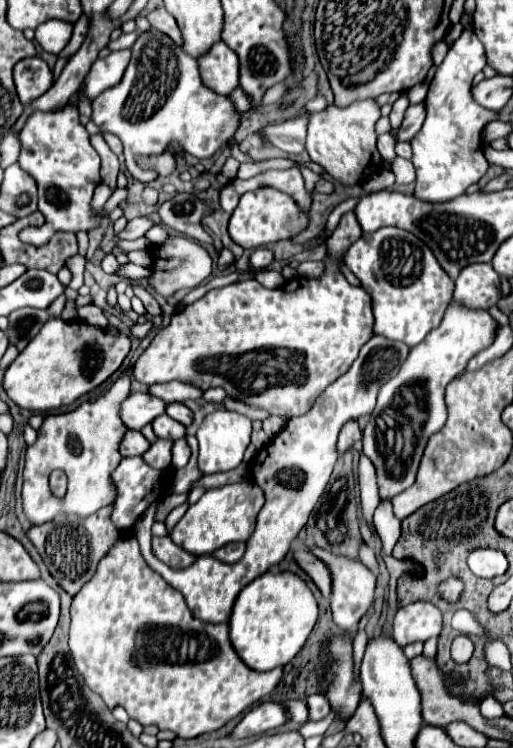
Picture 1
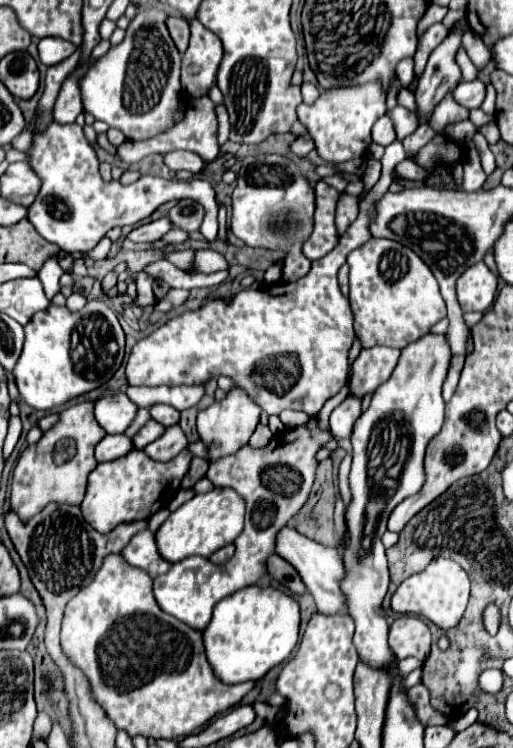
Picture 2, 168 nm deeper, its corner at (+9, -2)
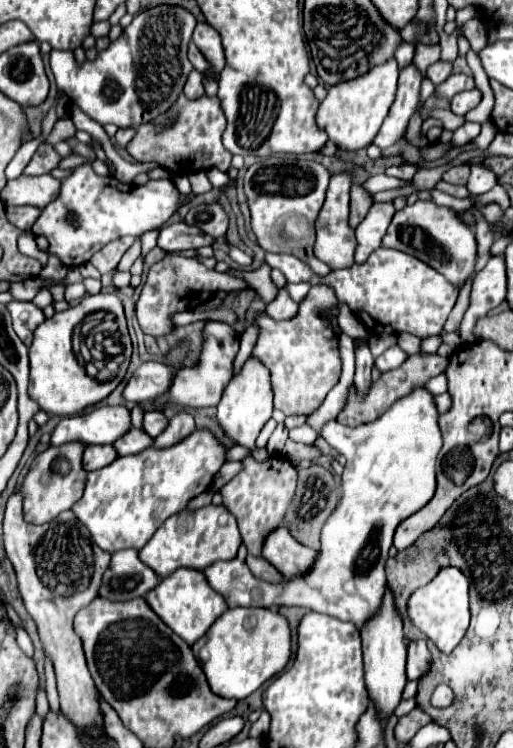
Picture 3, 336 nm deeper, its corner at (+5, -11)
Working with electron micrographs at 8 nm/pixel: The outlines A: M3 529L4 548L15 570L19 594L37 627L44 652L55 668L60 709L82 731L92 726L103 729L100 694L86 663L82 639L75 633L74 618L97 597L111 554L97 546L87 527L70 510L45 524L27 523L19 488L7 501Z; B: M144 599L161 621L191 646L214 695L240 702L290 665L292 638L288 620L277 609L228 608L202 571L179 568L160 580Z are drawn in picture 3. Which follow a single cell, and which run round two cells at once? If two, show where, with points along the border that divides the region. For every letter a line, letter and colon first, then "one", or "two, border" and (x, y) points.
A: one
B: two, border (228, 608), (209, 627), (190, 645)

